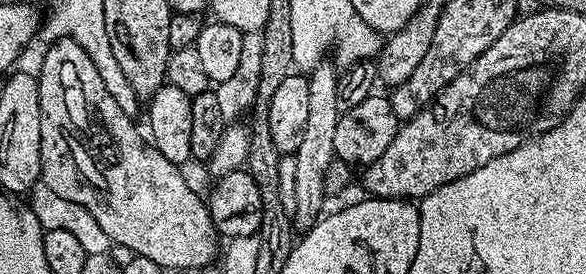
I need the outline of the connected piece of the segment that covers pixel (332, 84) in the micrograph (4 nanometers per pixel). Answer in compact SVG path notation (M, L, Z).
M320 62L308 76L308 119L304 129L304 138L300 142L300 150L292 156L295 162L295 204L292 209L292 219L293 227L299 233L308 231L324 212L322 199L328 196L326 172L330 164L336 160L333 142L340 115L339 79L335 65L330 62Z

